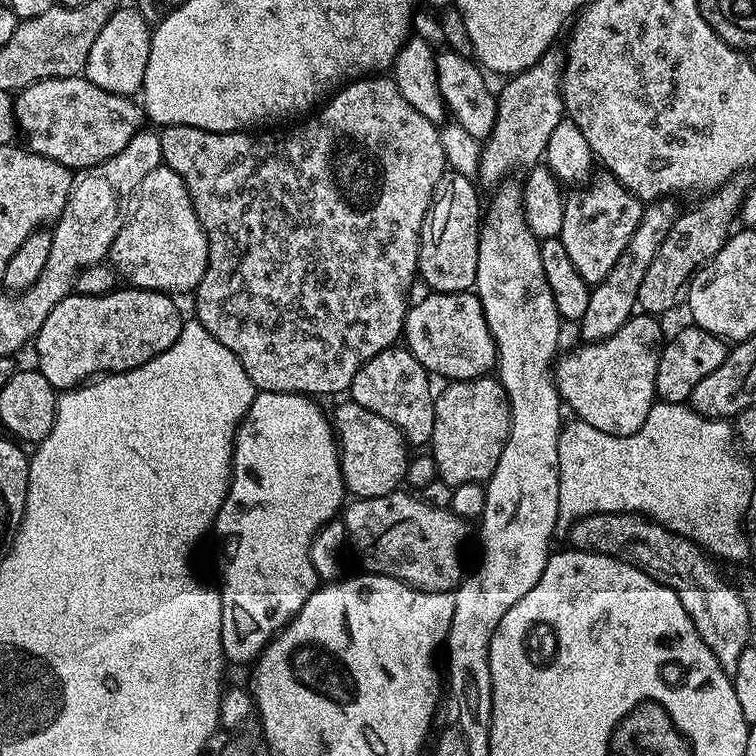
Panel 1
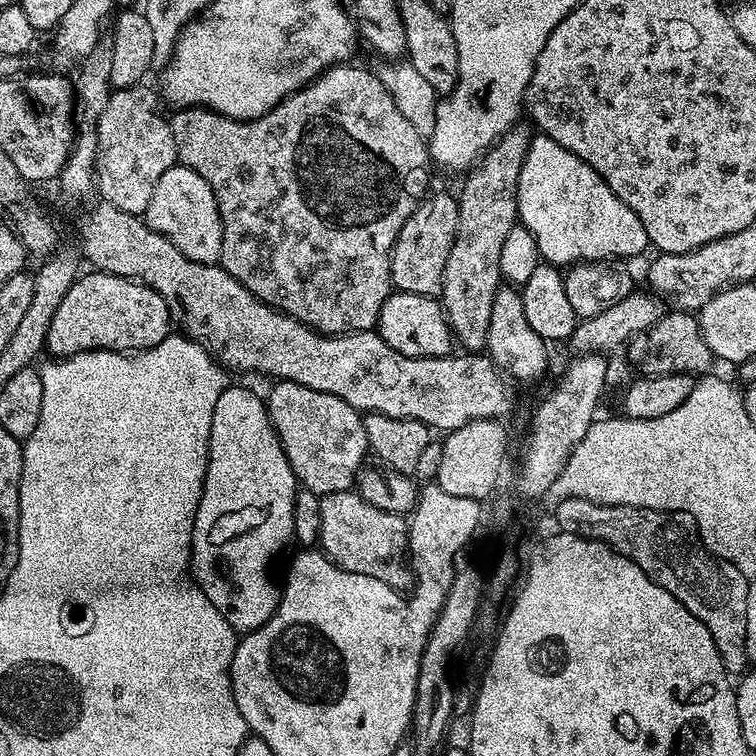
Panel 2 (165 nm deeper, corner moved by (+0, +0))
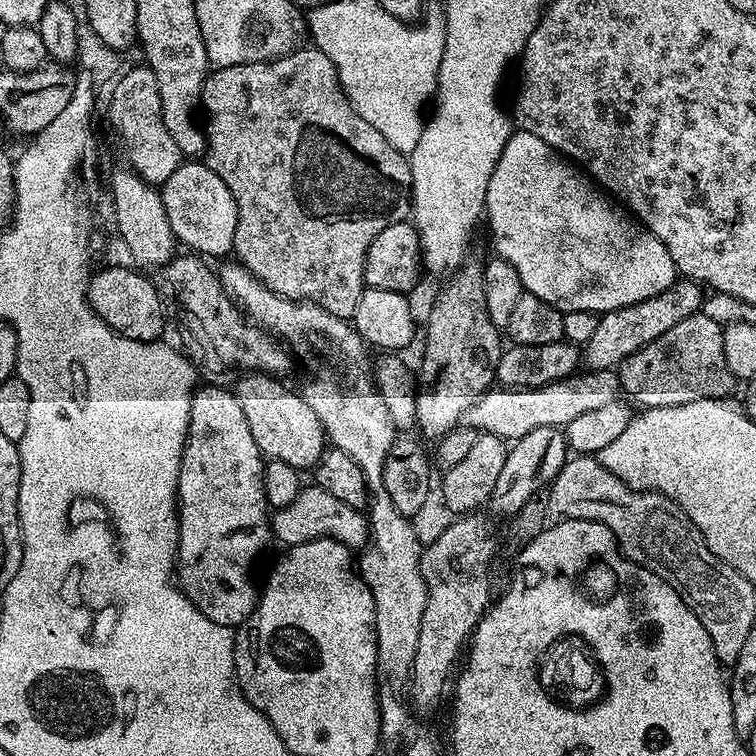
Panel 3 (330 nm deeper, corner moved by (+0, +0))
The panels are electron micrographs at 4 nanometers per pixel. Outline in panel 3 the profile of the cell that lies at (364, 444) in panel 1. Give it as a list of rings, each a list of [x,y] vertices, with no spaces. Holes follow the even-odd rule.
[[[254,372],[251,374],[244,374],[244,377],[237,379],[234,384],[234,391],[238,402],[242,402],[242,414],[246,414],[246,422],[250,426],[250,434],[254,434],[254,442],[258,442],[258,450],[260,455],[267,458],[268,460],[277,460],[278,462],[286,462],[290,466],[294,466],[297,470],[308,470],[315,469],[316,463],[319,462],[321,454],[326,451],[326,437],[324,435],[324,427],[322,422],[318,422],[318,414],[314,414],[314,410],[310,410],[310,406],[304,401],[303,395],[299,391],[287,392],[282,385],[279,384],[279,379],[273,378],[271,375],[263,372]]]

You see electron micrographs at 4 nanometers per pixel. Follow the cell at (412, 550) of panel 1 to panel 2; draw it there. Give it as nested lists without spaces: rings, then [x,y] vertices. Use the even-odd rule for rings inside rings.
[[[356,490],[321,496],[320,505],[322,526],[318,544],[328,559],[333,560],[339,568],[378,578],[397,590],[413,587],[414,572],[408,561],[410,524],[405,517],[372,506]]]

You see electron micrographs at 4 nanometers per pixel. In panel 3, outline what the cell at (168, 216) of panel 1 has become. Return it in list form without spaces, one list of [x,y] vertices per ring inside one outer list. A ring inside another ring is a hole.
[[[182,162],[170,178],[159,189],[162,198],[162,206],[166,206],[166,218],[170,218],[170,230],[185,249],[196,254],[203,254],[205,257],[229,255],[234,246],[234,230],[238,226],[238,210],[230,190],[226,190],[226,182],[214,174],[214,170],[208,168],[204,162]]]

